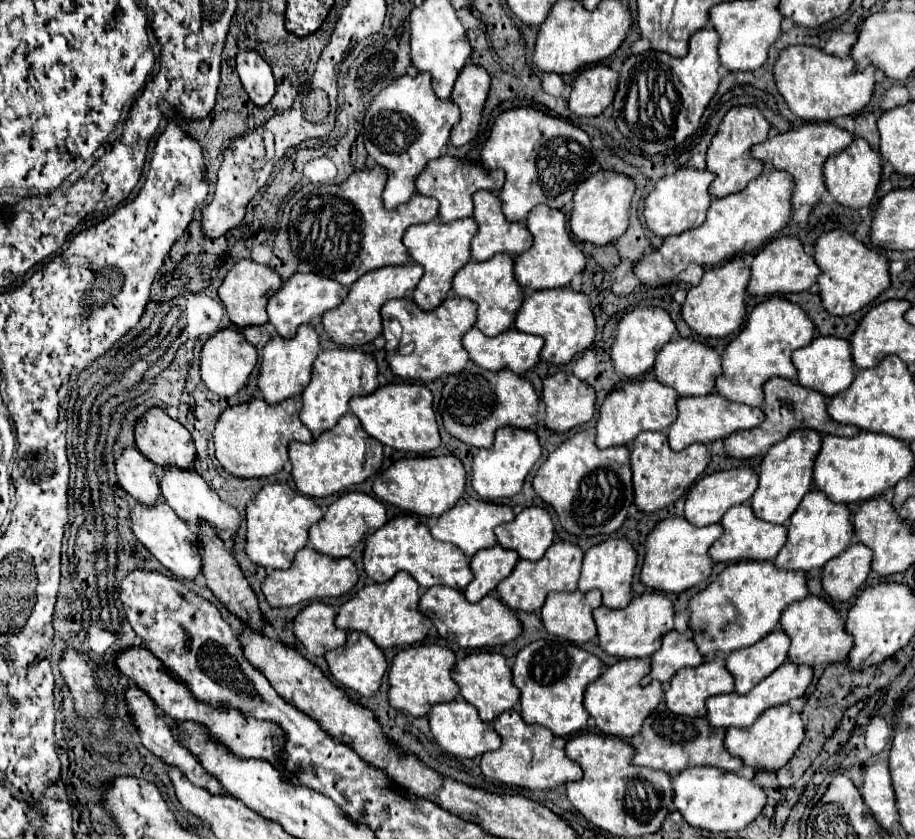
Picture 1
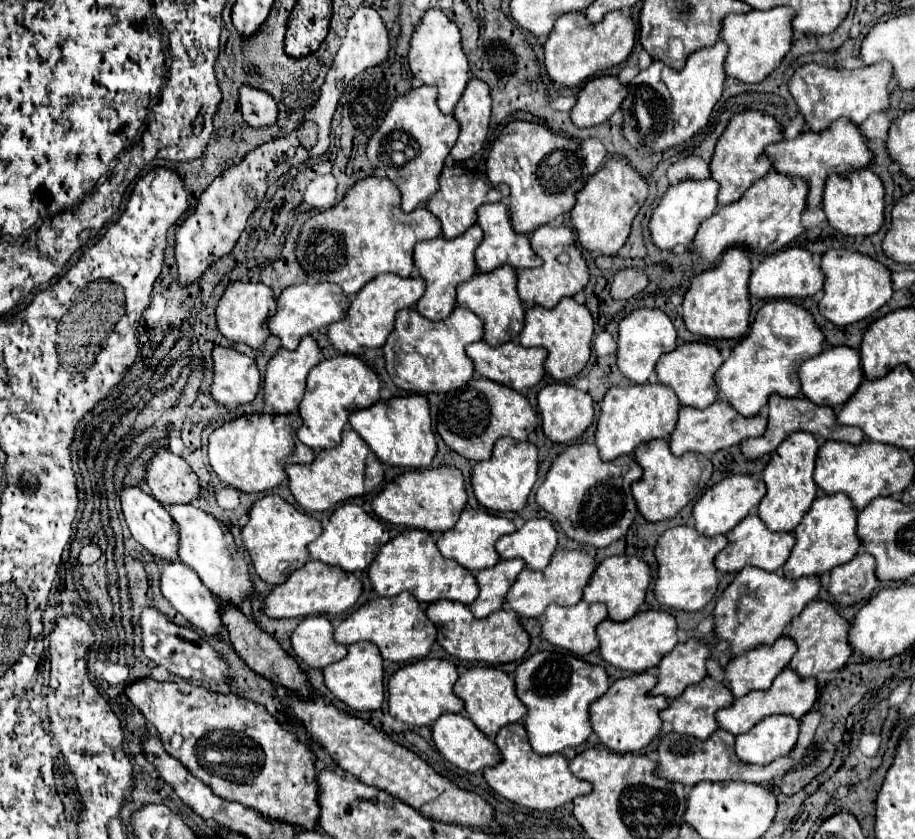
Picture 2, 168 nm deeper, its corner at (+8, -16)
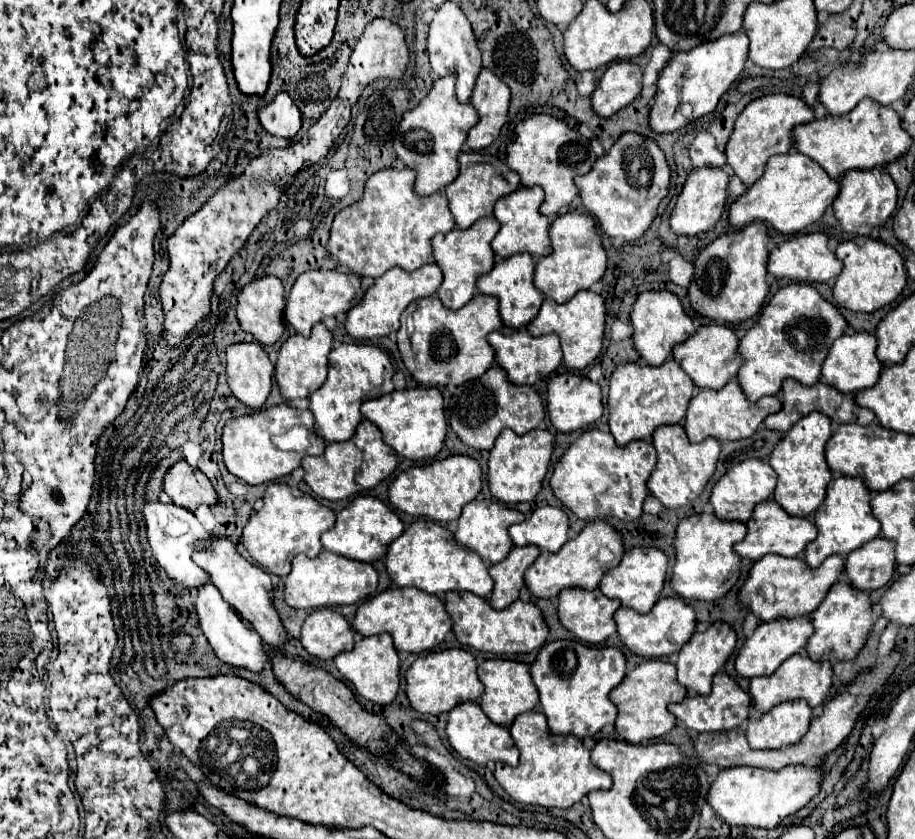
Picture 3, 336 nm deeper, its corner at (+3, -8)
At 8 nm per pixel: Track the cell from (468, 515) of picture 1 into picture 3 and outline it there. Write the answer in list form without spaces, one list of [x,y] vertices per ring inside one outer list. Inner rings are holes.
[[[475,498],[473,502],[469,502],[465,508],[463,508],[463,514],[459,516],[457,520],[457,532],[455,532],[455,538],[459,544],[475,550],[483,562],[487,564],[497,564],[499,560],[507,558],[507,554],[511,552],[513,548],[513,540],[509,538],[509,532],[507,528],[511,524],[517,524],[517,522],[523,522],[523,514],[515,508],[509,508],[505,504],[499,504],[499,502],[493,502],[493,500],[485,500],[485,498]]]

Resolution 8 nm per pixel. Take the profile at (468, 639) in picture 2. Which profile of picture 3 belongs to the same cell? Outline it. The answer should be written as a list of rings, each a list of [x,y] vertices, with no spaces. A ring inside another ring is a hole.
[[[447,592],[445,606],[453,618],[453,632],[457,640],[473,650],[491,654],[523,654],[541,648],[549,636],[549,626],[541,610],[531,602],[515,600],[505,610],[495,610],[485,598],[471,592]]]

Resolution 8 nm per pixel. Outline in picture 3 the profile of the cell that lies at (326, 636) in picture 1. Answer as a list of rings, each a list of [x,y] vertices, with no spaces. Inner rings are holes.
[[[323,608],[307,616],[301,630],[301,644],[311,656],[331,660],[339,652],[353,648],[353,636],[355,630],[339,612]]]

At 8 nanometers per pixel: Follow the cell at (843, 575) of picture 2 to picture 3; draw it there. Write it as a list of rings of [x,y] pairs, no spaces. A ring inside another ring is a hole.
[[[877,536],[847,556],[845,572],[853,588],[867,592],[889,584],[895,564],[895,542]]]

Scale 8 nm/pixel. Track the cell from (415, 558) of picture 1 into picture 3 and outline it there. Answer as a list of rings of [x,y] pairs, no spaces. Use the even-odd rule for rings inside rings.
[[[431,520],[413,522],[397,540],[393,540],[385,556],[385,566],[393,584],[413,586],[435,596],[443,596],[451,590],[467,590],[487,598],[493,590],[493,580],[481,556],[475,556],[475,552],[457,544],[451,530]]]

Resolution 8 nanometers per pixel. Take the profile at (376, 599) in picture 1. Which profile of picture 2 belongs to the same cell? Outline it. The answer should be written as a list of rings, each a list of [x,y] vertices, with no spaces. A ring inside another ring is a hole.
[[[402,592],[392,598],[376,598],[354,610],[336,630],[334,640],[338,644],[350,646],[360,640],[374,642],[384,660],[392,662],[410,662],[420,660],[428,654],[432,642],[436,640],[436,626],[428,620],[422,604],[410,596],[410,592]]]

